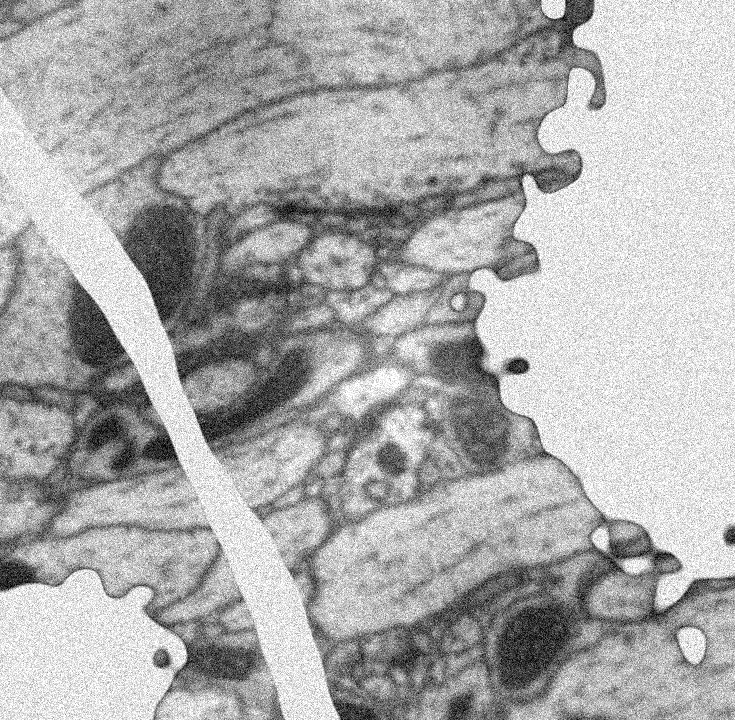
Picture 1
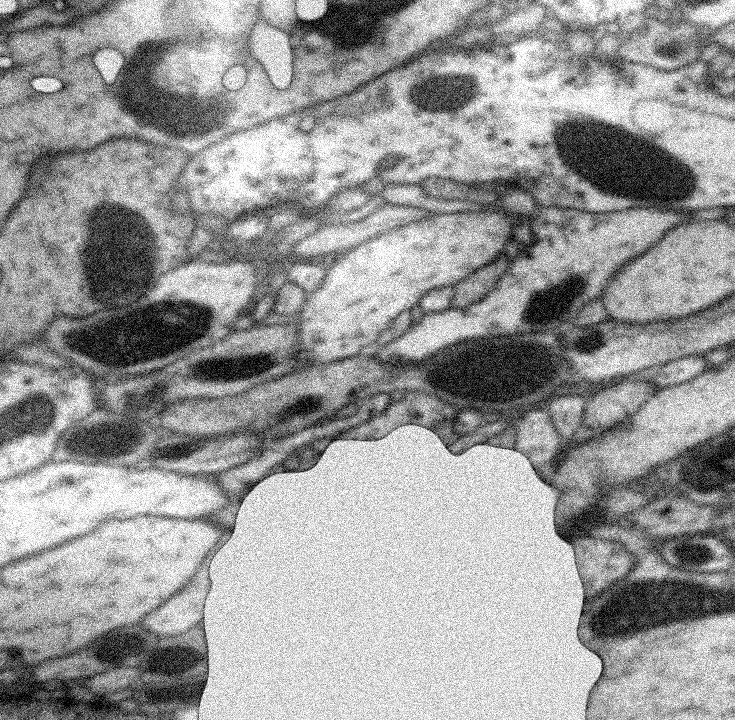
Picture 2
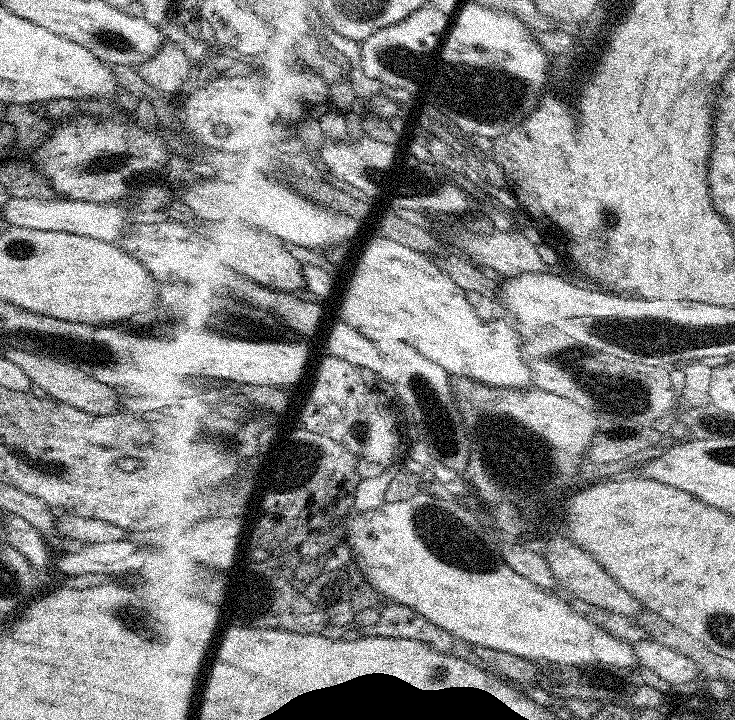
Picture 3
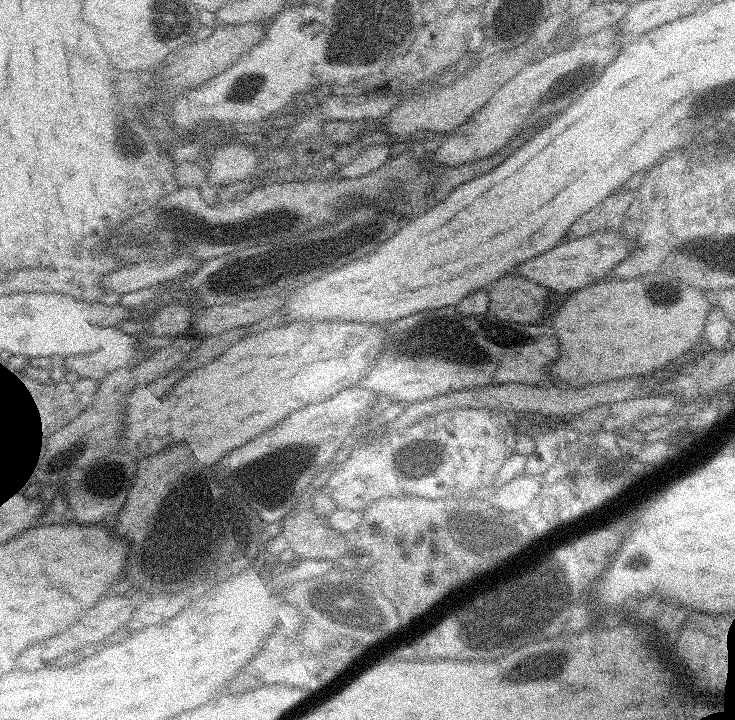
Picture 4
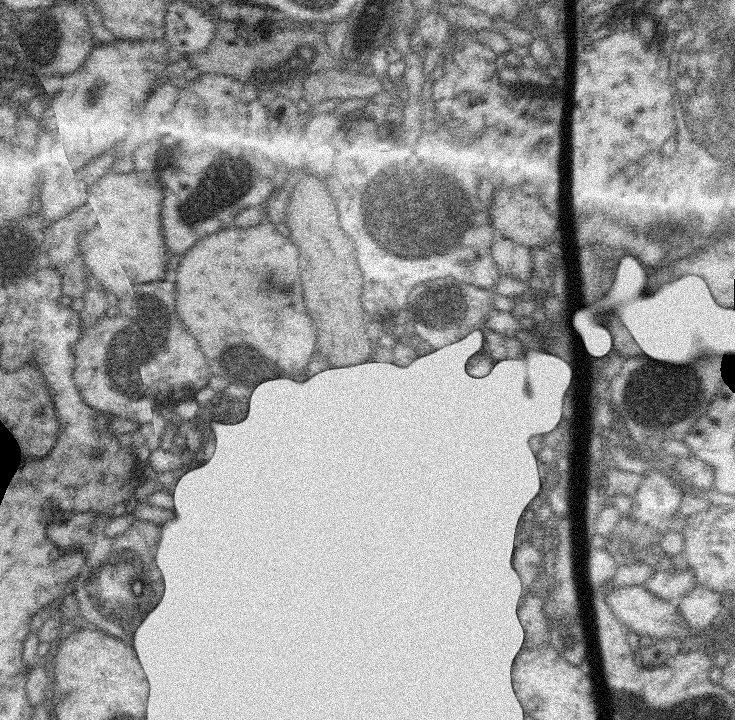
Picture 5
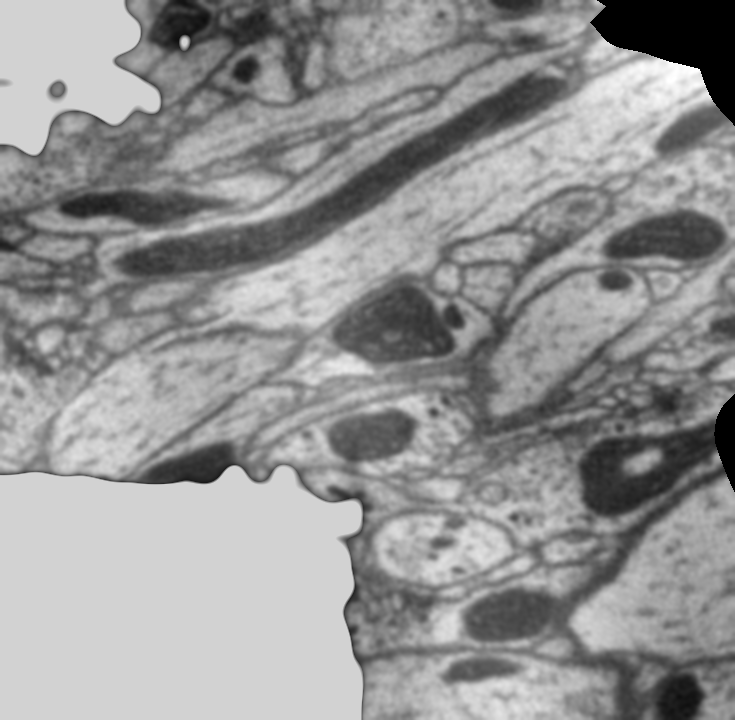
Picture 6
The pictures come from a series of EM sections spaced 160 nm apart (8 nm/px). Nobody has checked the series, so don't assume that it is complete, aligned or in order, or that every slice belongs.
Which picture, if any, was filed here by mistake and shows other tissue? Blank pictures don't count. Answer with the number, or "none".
5

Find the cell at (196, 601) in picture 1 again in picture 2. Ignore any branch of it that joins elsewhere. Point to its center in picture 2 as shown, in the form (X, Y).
(187, 608)

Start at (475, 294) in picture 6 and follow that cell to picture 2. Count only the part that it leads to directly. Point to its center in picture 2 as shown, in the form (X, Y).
(472, 289)

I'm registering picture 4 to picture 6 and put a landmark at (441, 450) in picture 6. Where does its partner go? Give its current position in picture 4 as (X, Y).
(485, 465)

